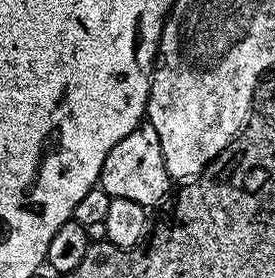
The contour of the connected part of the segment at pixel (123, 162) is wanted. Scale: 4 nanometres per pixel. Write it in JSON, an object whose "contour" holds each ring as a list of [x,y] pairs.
{"contour":[[[148,123],[140,124],[131,133],[124,135],[124,139],[120,139],[120,143],[116,143],[116,147],[112,147],[104,159],[100,188],[110,198],[132,199],[132,203],[153,207],[167,200],[171,192],[170,185],[172,178],[164,163],[164,151],[160,151],[160,135],[156,135],[156,127]]]}

